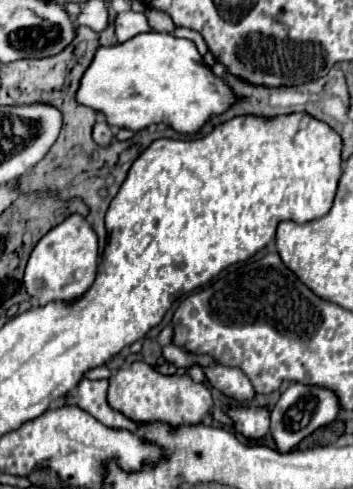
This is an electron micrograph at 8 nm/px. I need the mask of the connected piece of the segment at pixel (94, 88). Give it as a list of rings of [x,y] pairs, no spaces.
[[[162,32],[138,34],[124,44],[98,48],[90,68],[80,80],[80,90],[76,98],[80,104],[104,112],[110,126],[138,132],[150,124],[164,122],[166,126],[172,126],[180,134],[196,134],[212,116],[230,110],[236,102],[242,100],[232,92],[232,88],[222,78],[214,76],[212,70],[204,66],[204,60],[192,40],[182,40]]]

